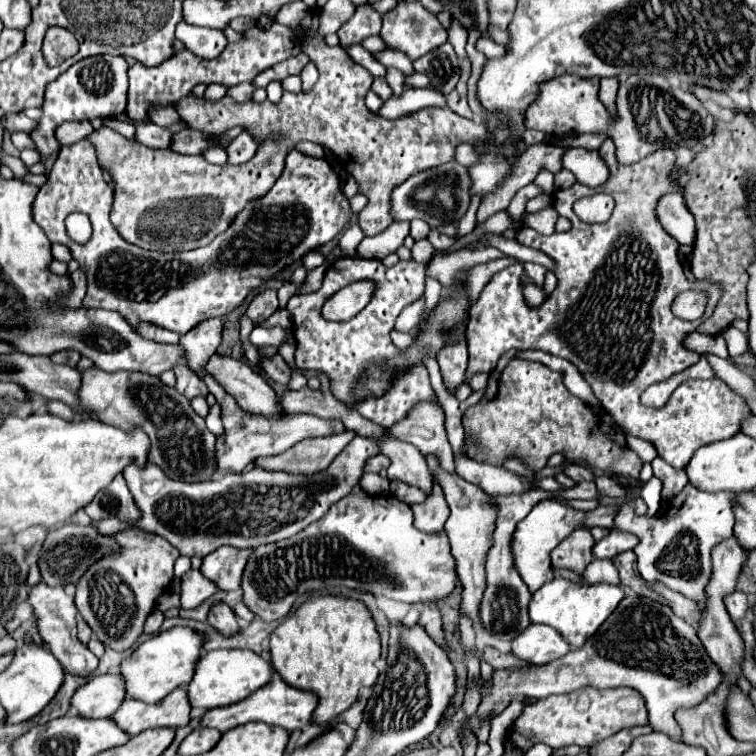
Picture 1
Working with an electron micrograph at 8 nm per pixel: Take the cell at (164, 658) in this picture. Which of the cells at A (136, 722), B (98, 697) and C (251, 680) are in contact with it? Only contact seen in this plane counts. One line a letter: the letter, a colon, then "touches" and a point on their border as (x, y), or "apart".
A: touches (155, 701)
B: touches (123, 683)
C: touches (193, 671)

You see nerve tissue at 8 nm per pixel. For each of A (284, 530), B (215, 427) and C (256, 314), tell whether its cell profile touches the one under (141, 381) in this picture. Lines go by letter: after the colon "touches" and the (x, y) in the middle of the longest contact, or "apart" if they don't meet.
A: touches (174, 478)
B: touches (208, 429)
C: apart

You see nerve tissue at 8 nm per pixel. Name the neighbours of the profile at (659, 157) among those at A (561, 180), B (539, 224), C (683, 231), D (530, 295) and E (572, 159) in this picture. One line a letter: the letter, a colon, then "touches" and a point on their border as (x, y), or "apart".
A: touches (567, 187)
B: touches (537, 231)
C: touches (658, 220)
D: touches (527, 303)
E: touches (607, 177)

